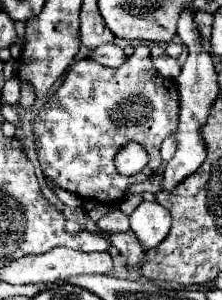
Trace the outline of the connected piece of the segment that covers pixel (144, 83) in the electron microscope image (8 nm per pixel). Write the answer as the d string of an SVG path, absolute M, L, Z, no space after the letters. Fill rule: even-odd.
M138 45L136 53L126 59L120 69L110 69L94 59L78 61L66 75L64 83L58 91L42 105L40 113L34 117L32 129L38 143L38 159L46 177L50 177L58 187L68 189L80 197L94 199L100 203L114 203L124 195L124 189L132 183L144 181L152 171L162 165L160 145L166 135L170 135L178 127L178 91L176 81L162 77L150 61L150 49L146 45ZM128 143L142 143L150 155L150 163L138 175L124 177L114 167L116 151Z

